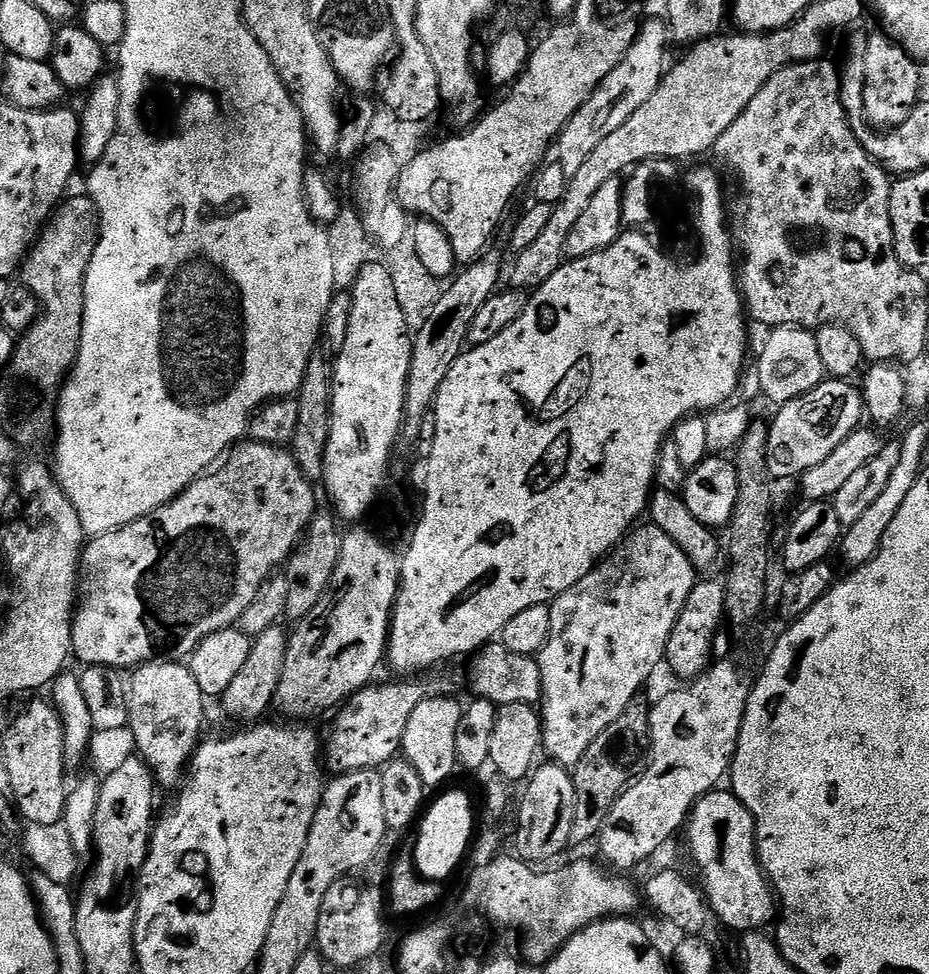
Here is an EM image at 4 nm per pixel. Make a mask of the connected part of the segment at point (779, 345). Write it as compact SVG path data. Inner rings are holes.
M789 326L786 328L773 328L767 333L768 341L760 352L760 388L768 400L773 400L773 405L779 406L814 390L824 383L826 373L822 366L822 358L818 354L818 342L815 331L807 328Z

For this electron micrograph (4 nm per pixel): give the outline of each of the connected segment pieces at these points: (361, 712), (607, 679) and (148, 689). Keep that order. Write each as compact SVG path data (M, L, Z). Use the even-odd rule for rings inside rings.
M440 680L436 688L432 684L384 684L381 688L376 687L369 686L355 692L335 713L336 725L332 728L332 737L326 740L326 768L329 773L383 769L384 765L397 759L401 751L400 739L406 734L406 722L410 714L414 714L418 702L437 693L452 696L456 684L452 680Z
M655 526L647 527L637 527L629 532L592 569L590 574L586 574L586 578L582 578L582 582L570 586L570 590L566 590L561 596L551 601L549 636L544 644L544 648L538 653L538 659L540 661L540 673L542 674L542 686L544 687L544 695L542 697L542 748L546 756L548 752L547 759L553 764L563 766L574 766L577 764L582 758L582 754L586 754L586 750L590 750L590 742L594 742L594 738L598 738L598 734L602 734L602 730L606 730L606 726L610 726L623 712L632 707L634 701L639 697L636 695L639 694L640 687L651 678L652 671L659 664L663 665L665 663L668 639L674 630L674 622L678 622L678 614L682 614L682 606L686 606L686 598L696 584L698 573L693 568L690 558L682 552L674 542L674 539L670 538L670 535Z
M168 658L150 660L135 669L131 676L128 722L130 733L132 732L133 738L136 739L135 751L140 759L146 761L161 789L179 789L189 771L192 757L196 755L196 749L202 743L200 731L204 728L204 703L206 703L204 691L198 686L192 669L187 663L173 662Z

